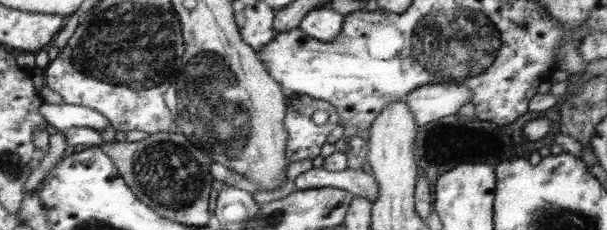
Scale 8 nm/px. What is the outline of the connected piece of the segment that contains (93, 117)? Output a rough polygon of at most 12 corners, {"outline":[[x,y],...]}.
{"outline":[[44,103],[39,113],[53,131],[103,132],[110,121],[82,105]]}

